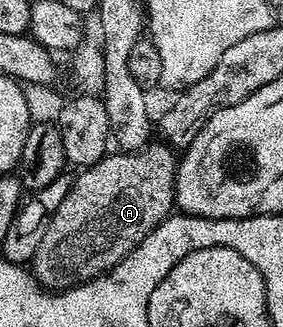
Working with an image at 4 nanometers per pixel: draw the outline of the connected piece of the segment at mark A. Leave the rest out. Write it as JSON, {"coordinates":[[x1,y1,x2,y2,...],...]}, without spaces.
{"coordinates":[[149,144,139,152,109,152,104,155,102,160,98,160,93,166,83,167,83,169,77,173,80,175,78,175,77,178,73,177,71,179,66,196,62,200,62,204,58,204,54,216,48,221,48,227,42,236,42,244,38,244,38,250,34,252,30,263,30,273,41,286,53,292,57,290,69,290,72,286,78,286,82,282,91,282,92,279,98,277,99,274,105,274,106,271,113,270,159,222,163,222,165,218,173,213,174,203,176,201,178,154,177,151,173,150,172,147,167,144,156,145,157,144]]}

